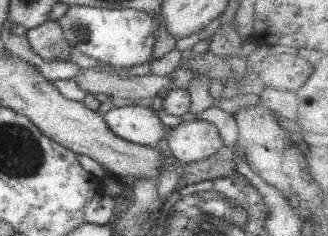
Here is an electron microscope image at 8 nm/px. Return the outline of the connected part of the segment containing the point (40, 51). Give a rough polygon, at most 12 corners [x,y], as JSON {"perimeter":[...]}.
{"perimeter":[[48,20],[25,36],[44,60],[65,60],[71,44],[58,21]]}

